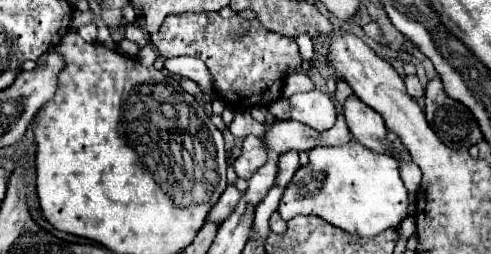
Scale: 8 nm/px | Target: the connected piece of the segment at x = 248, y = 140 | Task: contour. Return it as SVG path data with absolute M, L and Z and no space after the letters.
M247 135L243 139L241 155L235 159L233 167L235 167L239 177L251 179L253 171L257 171L257 167L261 167L261 163L265 163L265 159L267 159L267 153L265 153L261 139L255 137L255 135Z

